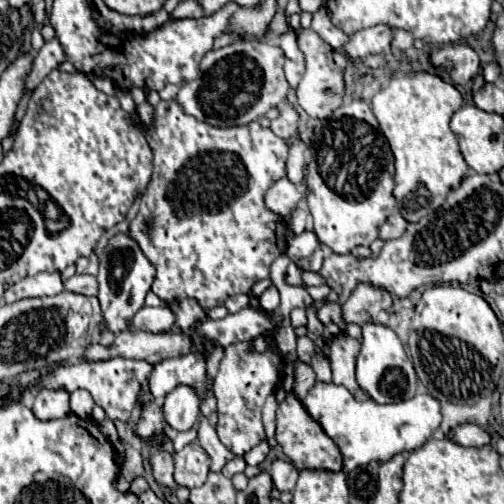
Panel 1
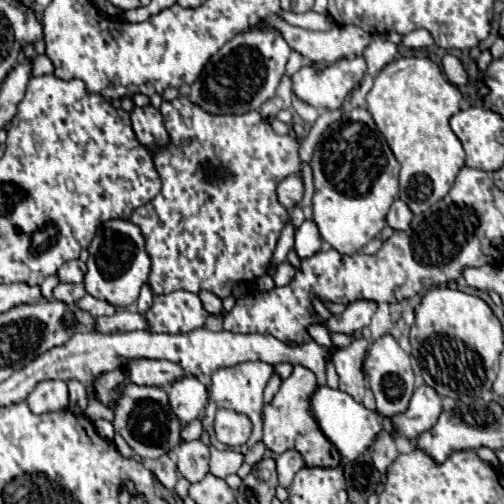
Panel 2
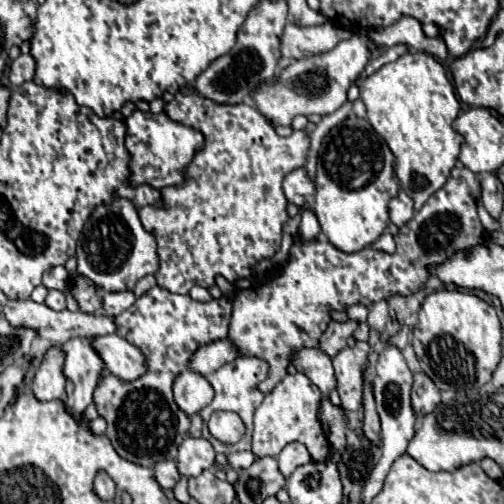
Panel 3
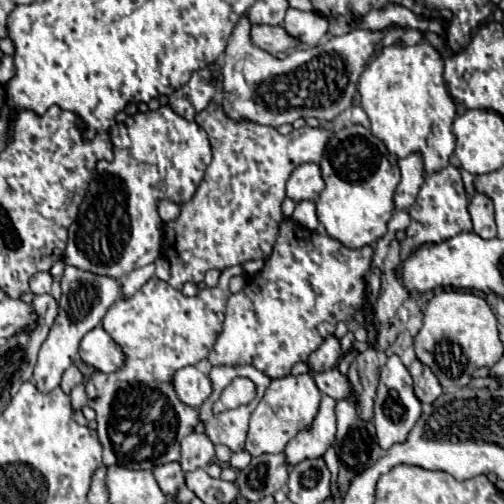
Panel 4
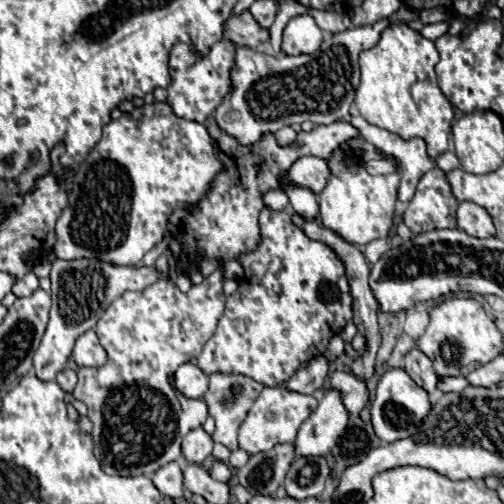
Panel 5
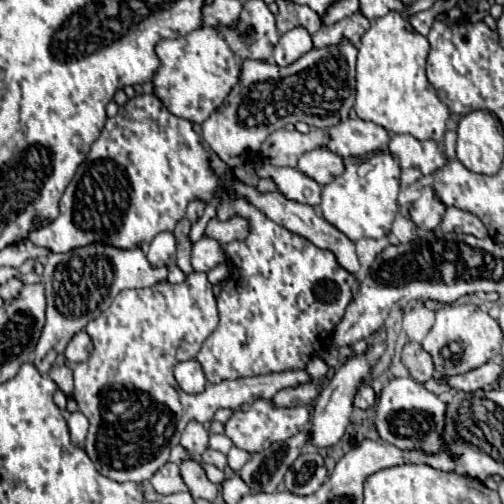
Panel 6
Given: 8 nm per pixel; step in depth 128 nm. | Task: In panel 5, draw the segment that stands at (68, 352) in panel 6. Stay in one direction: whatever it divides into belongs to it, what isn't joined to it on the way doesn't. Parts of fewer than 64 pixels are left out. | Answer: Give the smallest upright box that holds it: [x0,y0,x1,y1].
[72,330,104,366]

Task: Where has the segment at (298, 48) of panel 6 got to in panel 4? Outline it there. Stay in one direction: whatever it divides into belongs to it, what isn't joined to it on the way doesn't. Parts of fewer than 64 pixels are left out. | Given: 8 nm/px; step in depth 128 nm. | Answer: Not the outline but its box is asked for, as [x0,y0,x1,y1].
[284,8,328,46]

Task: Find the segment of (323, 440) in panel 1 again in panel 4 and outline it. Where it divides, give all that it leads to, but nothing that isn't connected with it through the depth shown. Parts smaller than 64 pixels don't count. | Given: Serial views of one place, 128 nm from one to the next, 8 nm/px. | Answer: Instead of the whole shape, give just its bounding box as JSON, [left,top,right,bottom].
[246,374,320,456]

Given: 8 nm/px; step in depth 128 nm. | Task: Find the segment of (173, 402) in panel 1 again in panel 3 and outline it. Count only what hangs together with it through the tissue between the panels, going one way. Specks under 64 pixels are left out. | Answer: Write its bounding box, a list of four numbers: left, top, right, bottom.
[174,370,214,416]

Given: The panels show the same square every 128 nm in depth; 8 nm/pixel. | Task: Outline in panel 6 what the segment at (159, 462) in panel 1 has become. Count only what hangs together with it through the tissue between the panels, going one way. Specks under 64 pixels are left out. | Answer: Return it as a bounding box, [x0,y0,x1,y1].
[150,462,186,494]

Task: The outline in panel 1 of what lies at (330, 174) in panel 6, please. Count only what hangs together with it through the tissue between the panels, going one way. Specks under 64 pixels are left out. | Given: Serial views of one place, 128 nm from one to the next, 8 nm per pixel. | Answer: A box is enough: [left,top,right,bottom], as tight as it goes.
[266,178,302,216]

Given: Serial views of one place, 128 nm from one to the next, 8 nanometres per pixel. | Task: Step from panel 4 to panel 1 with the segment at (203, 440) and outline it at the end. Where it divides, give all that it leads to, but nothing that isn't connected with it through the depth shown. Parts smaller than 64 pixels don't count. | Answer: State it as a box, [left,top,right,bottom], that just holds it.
[174,440,210,488]

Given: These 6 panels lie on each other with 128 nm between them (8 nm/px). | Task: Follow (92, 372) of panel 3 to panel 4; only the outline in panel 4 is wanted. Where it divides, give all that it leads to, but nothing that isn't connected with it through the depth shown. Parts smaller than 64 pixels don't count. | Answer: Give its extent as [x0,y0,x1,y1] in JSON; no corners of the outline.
[70,384,86,410]

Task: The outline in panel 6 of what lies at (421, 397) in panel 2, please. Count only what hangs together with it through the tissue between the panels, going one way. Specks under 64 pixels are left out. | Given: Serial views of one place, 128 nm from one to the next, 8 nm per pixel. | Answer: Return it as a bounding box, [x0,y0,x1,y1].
[402,342,434,382]

